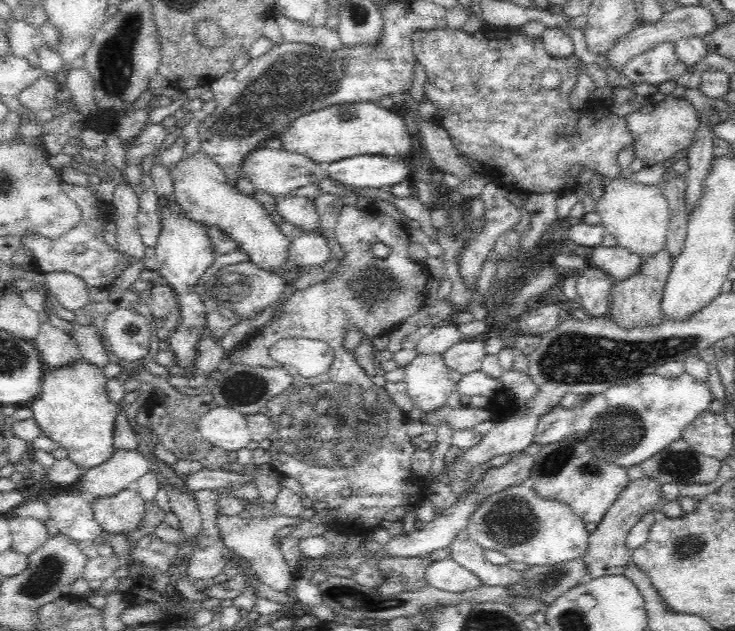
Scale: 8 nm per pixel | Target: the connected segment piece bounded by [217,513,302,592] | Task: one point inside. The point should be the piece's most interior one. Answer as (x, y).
(253, 539)

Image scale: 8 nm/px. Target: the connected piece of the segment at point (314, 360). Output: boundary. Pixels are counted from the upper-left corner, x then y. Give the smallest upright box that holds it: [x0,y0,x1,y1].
[269,338,334,378]

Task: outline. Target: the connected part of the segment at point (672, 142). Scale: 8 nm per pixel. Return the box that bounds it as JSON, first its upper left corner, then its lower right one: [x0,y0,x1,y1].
[625,95,700,167]

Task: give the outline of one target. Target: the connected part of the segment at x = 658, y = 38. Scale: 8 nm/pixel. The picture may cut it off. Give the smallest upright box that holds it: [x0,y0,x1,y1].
[608,5,718,72]

